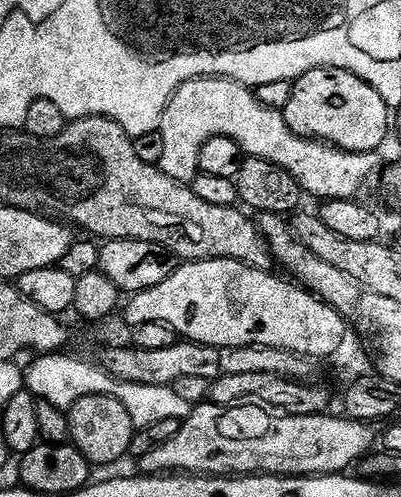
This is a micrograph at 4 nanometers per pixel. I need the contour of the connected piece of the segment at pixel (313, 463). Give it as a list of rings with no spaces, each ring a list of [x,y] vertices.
[[[205,401],[193,410],[187,420],[181,422],[180,431],[170,441],[166,441],[162,446],[156,446],[145,457],[137,460],[136,467],[146,477],[158,477],[165,473],[179,473],[192,477],[251,477],[254,475],[278,475],[281,477],[319,477],[321,475],[338,475],[347,472],[347,467],[352,467],[361,462],[373,450],[372,442],[377,442],[378,435],[371,431],[369,424],[364,421],[357,421],[347,417],[341,417],[339,414],[321,413],[318,415],[278,415],[273,416],[271,411],[263,411],[261,407],[249,407],[247,405],[237,405],[234,407],[220,407],[218,404]]]

